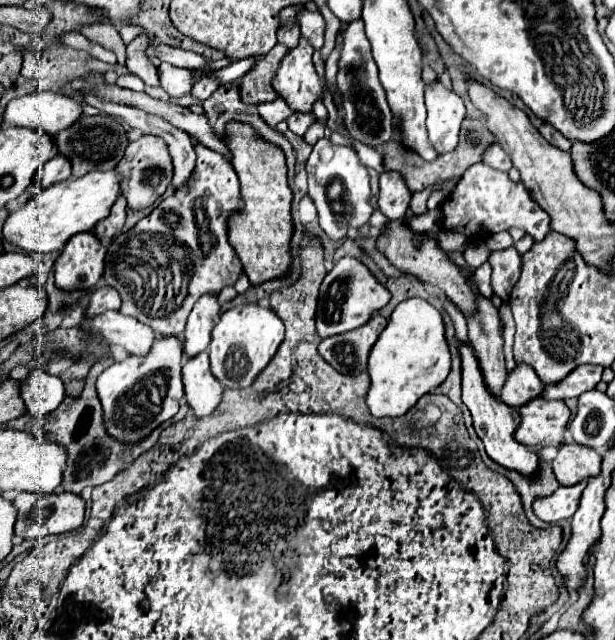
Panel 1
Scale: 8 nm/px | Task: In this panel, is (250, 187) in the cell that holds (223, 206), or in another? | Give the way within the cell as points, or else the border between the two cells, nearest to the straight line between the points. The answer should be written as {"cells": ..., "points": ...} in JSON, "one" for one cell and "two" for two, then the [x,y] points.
{"cells":"two","points":[[233,166],[233,169],[235,169],[239,176],[242,208],[234,210],[234,213],[230,216],[228,220],[228,234]]}

